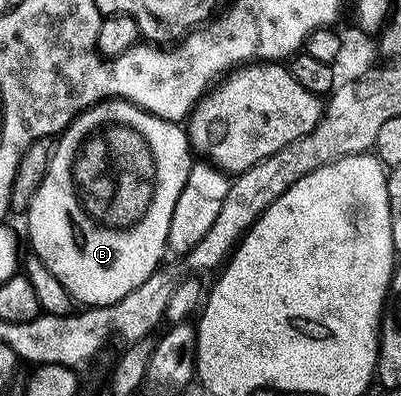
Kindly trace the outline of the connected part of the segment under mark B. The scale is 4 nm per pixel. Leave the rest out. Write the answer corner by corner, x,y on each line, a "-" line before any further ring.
114,100
101,102
98,106
92,106
87,113
80,114
65,129
65,133
56,139
55,145
51,150
45,179
39,192
35,192
35,200
27,215
29,238
33,241
32,253
56,276
59,284
63,284
63,288
73,298
74,303
85,308
114,306
117,302
122,302
127,296
131,296
131,292
135,292
140,286
147,284
147,280
154,278
158,273
156,270
161,266
161,261
166,261
167,236
171,232
171,220
175,216
175,204
179,204
179,195
183,192
183,184
187,184
187,176
191,176
191,168
195,161
195,155
189,145
189,135
176,122
156,118
153,114
147,113
146,110
132,106
129,102

